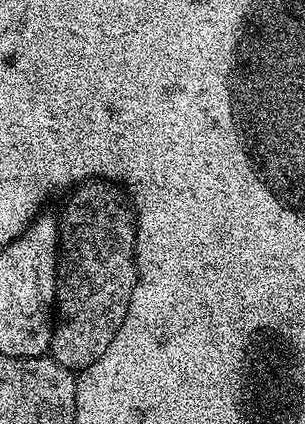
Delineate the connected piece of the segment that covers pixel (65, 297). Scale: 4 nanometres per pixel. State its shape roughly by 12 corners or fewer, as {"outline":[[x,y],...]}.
{"outline":[[90,180],[59,214],[49,354],[87,369],[138,283],[137,223]]}

